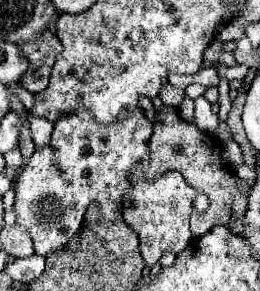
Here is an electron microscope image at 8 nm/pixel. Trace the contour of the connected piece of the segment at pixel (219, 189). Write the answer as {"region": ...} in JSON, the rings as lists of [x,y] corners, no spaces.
{"region":[[[163,106],[157,110],[153,136],[149,140],[149,168],[147,178],[155,178],[155,174],[161,172],[181,172],[185,182],[197,192],[205,194],[209,198],[209,208],[205,212],[193,212],[191,214],[191,234],[195,238],[201,238],[207,234],[213,226],[225,226],[229,228],[229,208],[233,202],[233,196],[237,192],[237,178],[231,174],[231,168],[221,160],[223,146],[217,144],[217,138],[211,134],[201,132],[193,122],[185,122],[179,116],[179,110],[175,106]]]}

